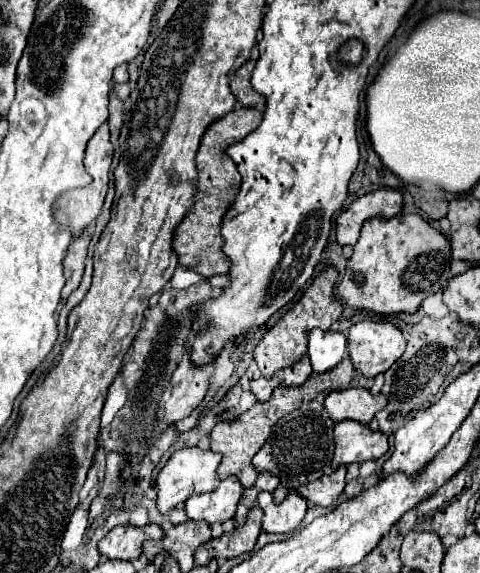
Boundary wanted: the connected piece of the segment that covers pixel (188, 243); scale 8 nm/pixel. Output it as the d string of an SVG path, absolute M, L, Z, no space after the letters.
M257 48L251 54L251 60L247 60L231 78L231 90L237 96L237 100L243 106L253 106L253 108L237 108L229 116L223 116L215 120L207 132L201 138L201 148L197 154L197 168L199 168L199 196L191 212L183 218L181 226L177 226L177 238L175 238L175 252L179 254L179 264L191 266L197 274L201 276L215 276L215 274L227 274L231 268L229 258L225 258L225 252L221 250L223 246L223 236L221 236L221 226L223 226L223 216L231 208L233 200L237 198L237 192L241 188L241 174L235 166L235 162L229 158L225 152L231 144L241 142L247 134L251 134L263 120L263 108L265 108L265 96L255 92L251 86L251 72L257 62Z

